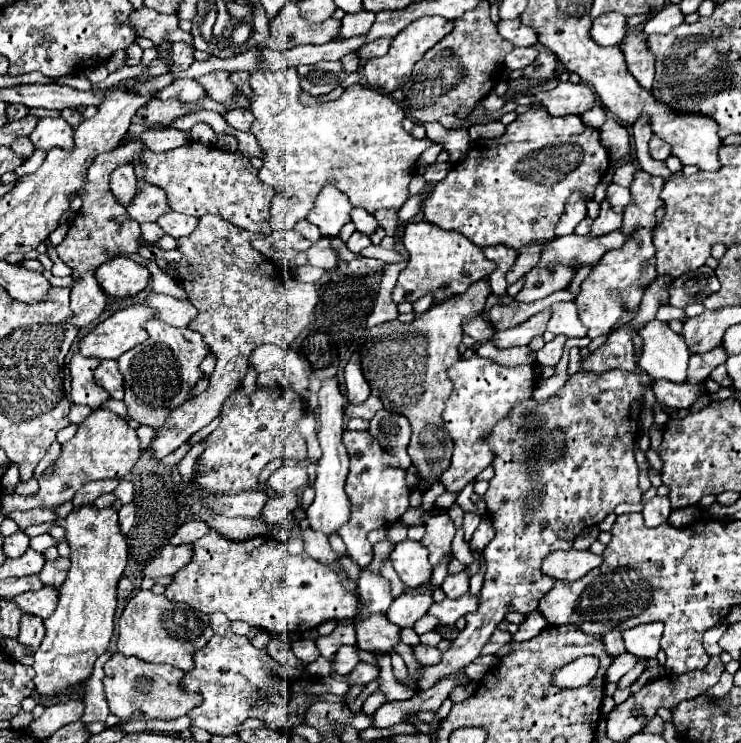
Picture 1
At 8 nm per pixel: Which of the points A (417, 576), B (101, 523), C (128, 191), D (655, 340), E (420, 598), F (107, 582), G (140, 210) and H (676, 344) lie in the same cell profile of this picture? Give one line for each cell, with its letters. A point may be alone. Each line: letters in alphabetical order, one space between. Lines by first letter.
A
B F
C
D H
E
G

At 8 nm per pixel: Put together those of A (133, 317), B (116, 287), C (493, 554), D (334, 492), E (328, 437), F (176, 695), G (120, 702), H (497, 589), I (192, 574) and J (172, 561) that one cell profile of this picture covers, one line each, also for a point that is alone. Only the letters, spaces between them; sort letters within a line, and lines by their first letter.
A
B
C H
D E
F G
I
J

